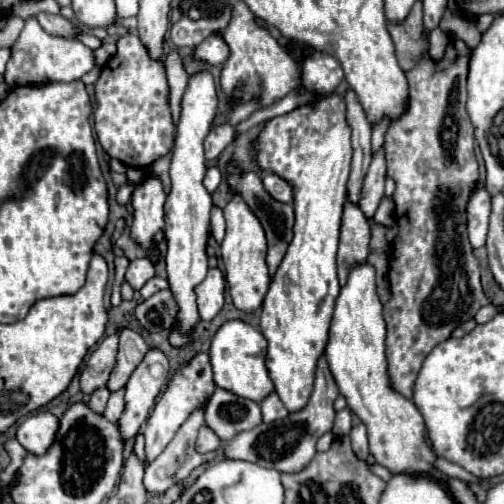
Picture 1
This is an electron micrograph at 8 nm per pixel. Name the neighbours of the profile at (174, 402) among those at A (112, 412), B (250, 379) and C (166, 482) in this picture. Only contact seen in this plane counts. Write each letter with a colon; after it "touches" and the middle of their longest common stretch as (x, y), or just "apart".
A: apart
B: touches (212, 369)
C: touches (176, 432)

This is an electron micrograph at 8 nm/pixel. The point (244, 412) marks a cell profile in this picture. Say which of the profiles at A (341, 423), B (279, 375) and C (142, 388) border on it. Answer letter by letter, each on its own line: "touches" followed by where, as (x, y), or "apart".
A: apart
B: apart
C: apart

